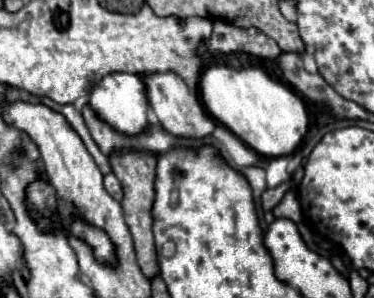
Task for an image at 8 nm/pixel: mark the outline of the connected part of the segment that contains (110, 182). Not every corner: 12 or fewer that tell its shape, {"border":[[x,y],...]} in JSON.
{"border":[[113,173],[105,175],[105,189],[121,201],[123,189]]}

